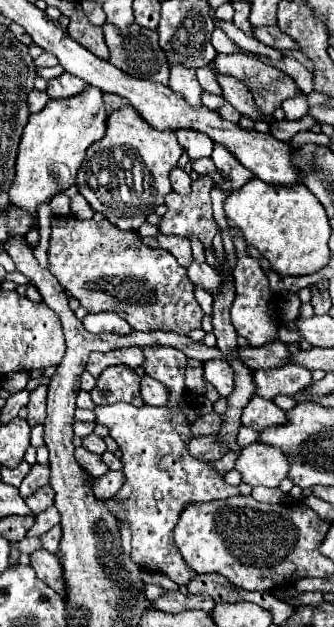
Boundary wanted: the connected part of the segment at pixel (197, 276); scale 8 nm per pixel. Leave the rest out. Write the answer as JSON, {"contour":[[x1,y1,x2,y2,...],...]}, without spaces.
{"contour":[[192,262,192,264,186,268,186,272,188,272,188,278,190,278,196,286,204,288,204,290,210,292,212,296,218,294,218,286,222,284,222,280,220,280,220,274,216,274,216,270,214,270,212,266,208,266,206,262,204,262,204,264]]}

